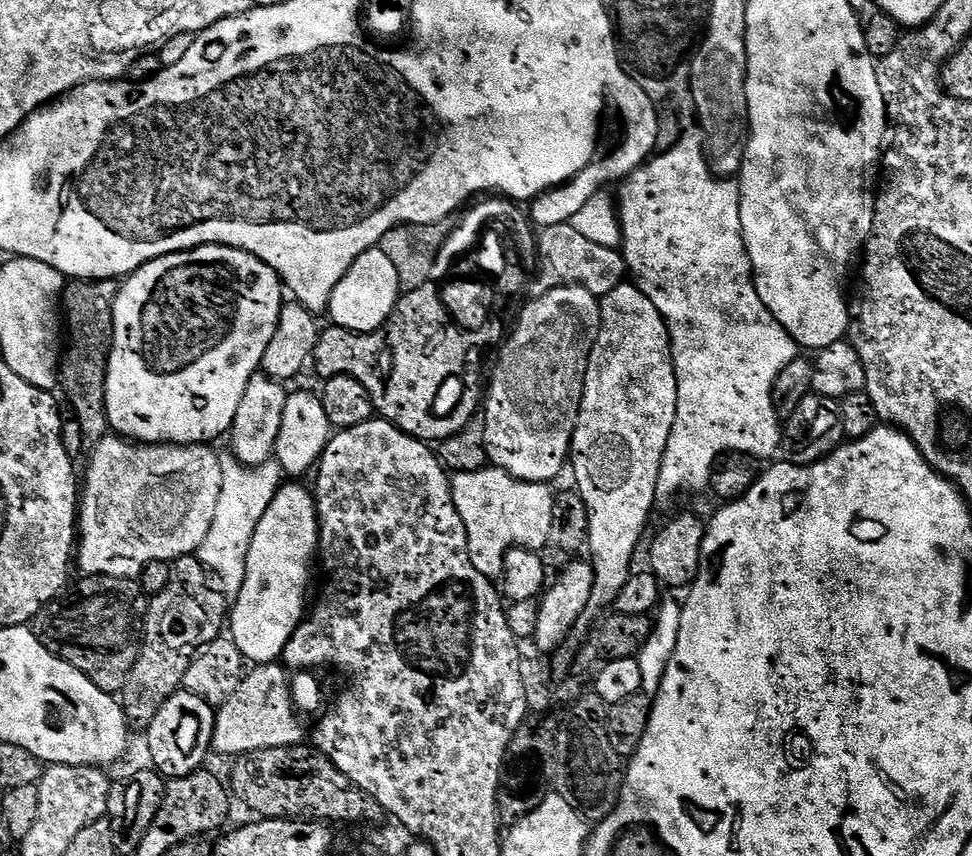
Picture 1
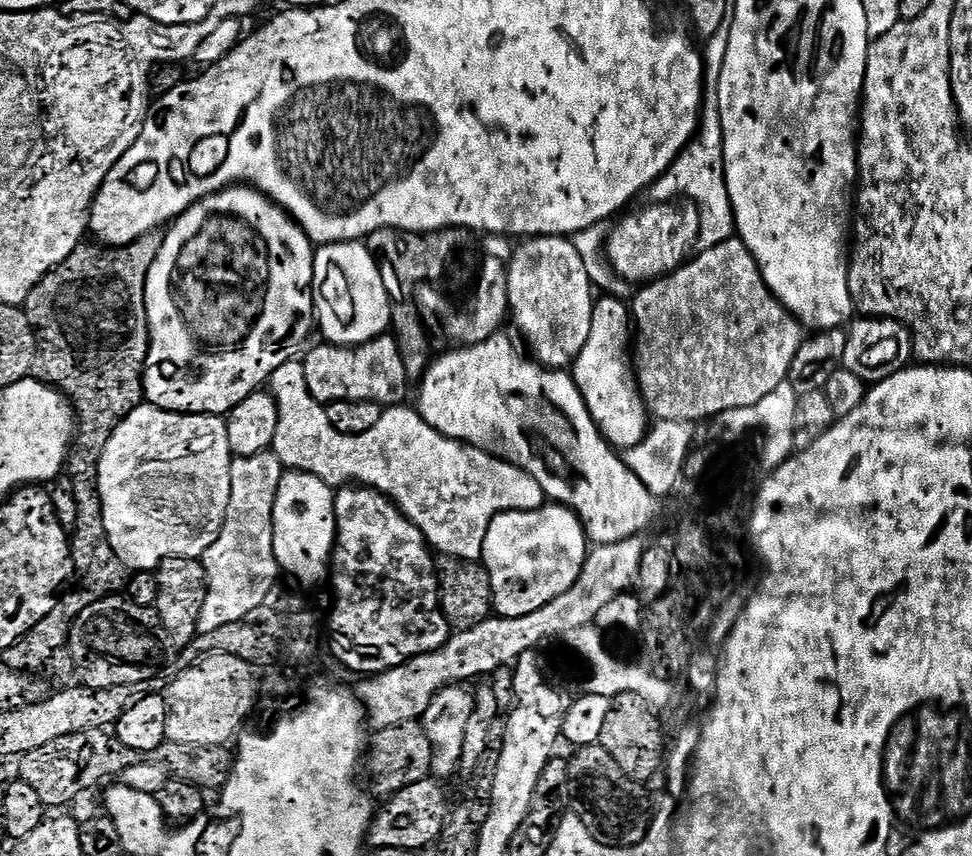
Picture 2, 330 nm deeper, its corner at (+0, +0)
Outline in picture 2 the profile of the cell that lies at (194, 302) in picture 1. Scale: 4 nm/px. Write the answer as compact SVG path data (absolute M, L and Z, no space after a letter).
M233 186L223 188L220 192L214 192L209 196L203 196L197 204L192 204L185 210L181 216L171 221L170 227L164 232L164 241L162 242L162 250L158 250L158 254L154 258L154 266L150 266L150 274L146 278L146 290L144 291L144 302L146 304L146 314L148 315L148 357L146 358L146 366L144 367L144 398L147 403L153 404L156 408L161 408L167 412L187 412L190 416L223 416L227 417L229 412L234 410L234 406L238 406L238 402L242 402L242 398L246 398L250 393L257 391L261 386L267 385L271 381L274 370L278 370L278 366L282 366L282 362L293 359L296 347L307 338L311 332L314 332L314 321L316 320L316 306L312 302L312 279L314 278L314 262L316 254L312 239L296 225L295 220L279 208L273 200L268 196L263 196L257 188L251 186Z

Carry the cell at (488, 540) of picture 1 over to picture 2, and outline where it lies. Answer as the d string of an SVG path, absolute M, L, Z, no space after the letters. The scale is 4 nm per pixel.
M293 358L282 362L282 366L274 370L270 391L278 406L278 428L274 430L271 451L284 463L285 469L314 474L314 478L322 478L322 482L334 490L353 482L366 488L375 488L383 496L389 496L400 513L414 526L418 526L418 530L422 530L424 539L440 556L451 556L453 560L479 561L484 554L486 530L498 513L529 512L544 507L546 503L542 486L538 486L538 482L534 482L531 474L525 472L519 464L510 464L463 440L444 436L430 427L415 407L385 407L374 430L366 430L366 434L361 436L338 434L338 430L330 426L330 418L326 418L325 405L319 404L310 394L310 386L306 386L303 359Z

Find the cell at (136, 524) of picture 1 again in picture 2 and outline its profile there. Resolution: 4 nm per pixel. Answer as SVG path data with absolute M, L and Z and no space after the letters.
M145 402L116 427L114 434L110 434L110 442L106 442L106 450L102 450L102 462L98 462L96 481L100 487L102 518L106 522L106 534L110 538L110 546L114 546L114 554L118 554L125 569L133 573L151 572L159 568L160 563L166 558L200 560L204 552L210 550L210 546L214 546L226 522L226 510L230 506L230 466L234 457L230 450L230 438L226 438L227 425L227 419L223 416L190 416L187 412L167 412Z

